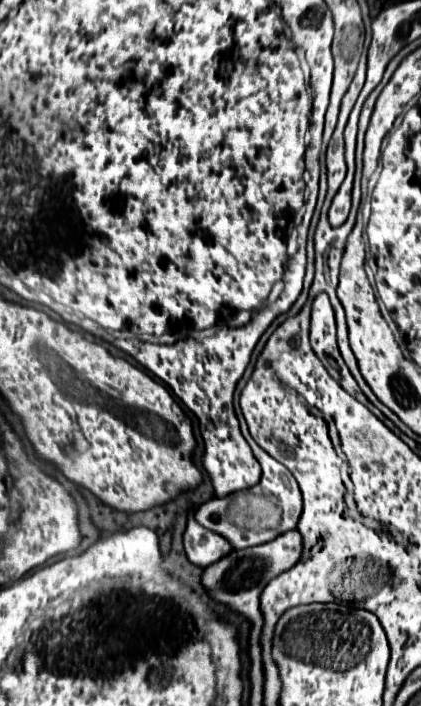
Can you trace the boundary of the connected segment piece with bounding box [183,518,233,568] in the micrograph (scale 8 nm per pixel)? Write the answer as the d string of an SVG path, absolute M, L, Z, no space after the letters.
M189 518L183 542L187 558L203 568L221 560L227 552L233 550L233 546L221 534L215 534L213 530L203 530L203 526L195 522L195 518Z

